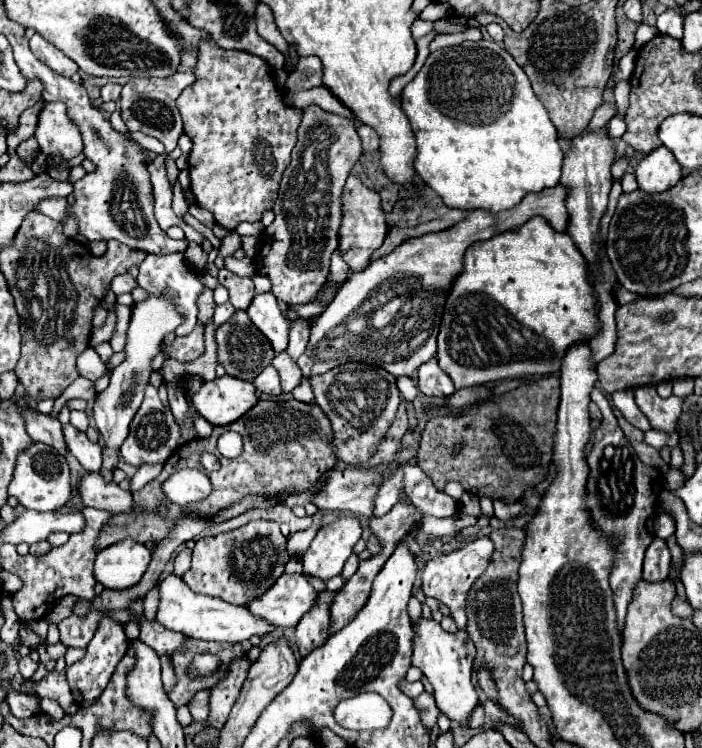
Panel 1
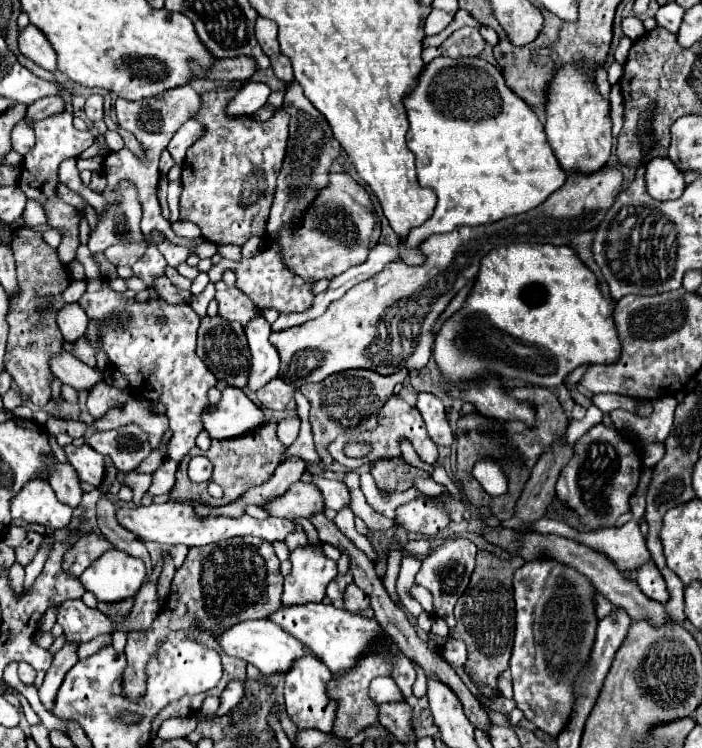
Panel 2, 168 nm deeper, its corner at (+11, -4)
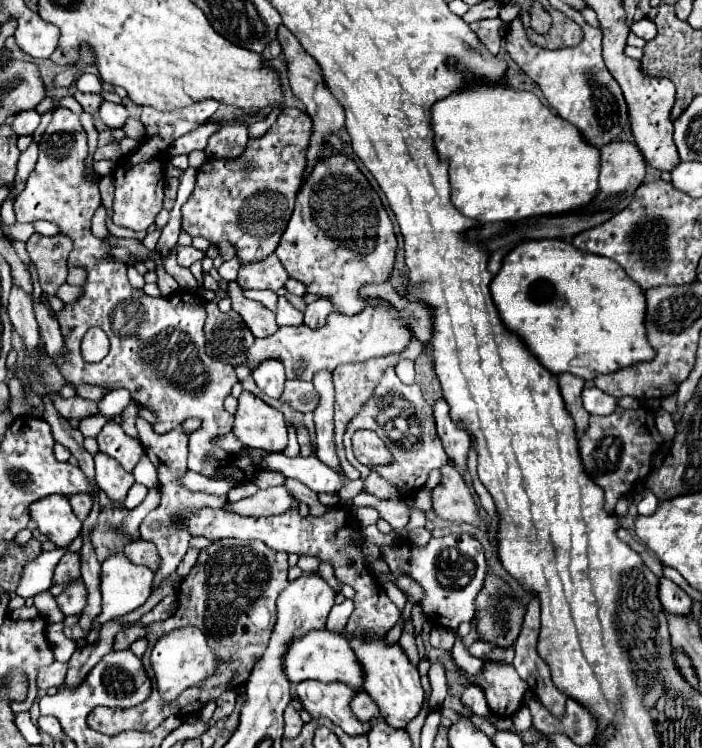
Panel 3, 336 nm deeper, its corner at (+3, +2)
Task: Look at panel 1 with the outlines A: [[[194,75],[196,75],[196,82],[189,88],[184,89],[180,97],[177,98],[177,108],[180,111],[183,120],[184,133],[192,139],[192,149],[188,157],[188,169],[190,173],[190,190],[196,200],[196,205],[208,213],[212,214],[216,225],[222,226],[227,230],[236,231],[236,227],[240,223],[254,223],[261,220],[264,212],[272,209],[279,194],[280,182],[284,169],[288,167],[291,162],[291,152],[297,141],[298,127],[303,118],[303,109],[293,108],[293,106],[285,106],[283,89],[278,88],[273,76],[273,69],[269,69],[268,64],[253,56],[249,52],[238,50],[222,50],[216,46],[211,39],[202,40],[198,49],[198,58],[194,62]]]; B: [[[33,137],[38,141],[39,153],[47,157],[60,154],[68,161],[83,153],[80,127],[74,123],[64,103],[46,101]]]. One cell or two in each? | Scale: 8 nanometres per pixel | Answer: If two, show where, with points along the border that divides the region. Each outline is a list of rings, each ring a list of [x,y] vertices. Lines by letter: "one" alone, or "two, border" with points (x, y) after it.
A: one
B: one

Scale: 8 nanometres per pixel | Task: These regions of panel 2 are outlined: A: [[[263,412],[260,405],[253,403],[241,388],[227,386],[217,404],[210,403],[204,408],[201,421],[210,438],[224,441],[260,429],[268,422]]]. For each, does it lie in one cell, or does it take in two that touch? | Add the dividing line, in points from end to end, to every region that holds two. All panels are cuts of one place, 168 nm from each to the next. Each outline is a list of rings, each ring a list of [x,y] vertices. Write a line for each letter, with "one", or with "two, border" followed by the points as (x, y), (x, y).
A: one

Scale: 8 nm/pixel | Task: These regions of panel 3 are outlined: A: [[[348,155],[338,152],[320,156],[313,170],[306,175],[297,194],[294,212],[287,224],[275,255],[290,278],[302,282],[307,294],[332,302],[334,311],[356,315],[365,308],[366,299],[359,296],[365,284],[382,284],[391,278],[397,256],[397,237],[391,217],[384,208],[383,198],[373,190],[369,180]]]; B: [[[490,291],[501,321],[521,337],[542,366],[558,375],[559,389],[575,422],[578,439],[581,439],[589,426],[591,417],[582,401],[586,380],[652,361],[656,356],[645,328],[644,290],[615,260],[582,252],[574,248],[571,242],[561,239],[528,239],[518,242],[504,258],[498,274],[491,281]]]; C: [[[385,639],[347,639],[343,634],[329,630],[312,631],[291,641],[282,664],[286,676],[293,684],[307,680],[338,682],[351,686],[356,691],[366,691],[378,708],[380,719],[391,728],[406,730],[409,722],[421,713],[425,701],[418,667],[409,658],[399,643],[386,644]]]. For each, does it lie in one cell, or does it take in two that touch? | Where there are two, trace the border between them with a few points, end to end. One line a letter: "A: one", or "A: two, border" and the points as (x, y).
A: one
B: two, border (558, 375), (568, 372), (585, 380)
C: two, border (348, 639), (354, 654), (362, 666), (365, 690)

